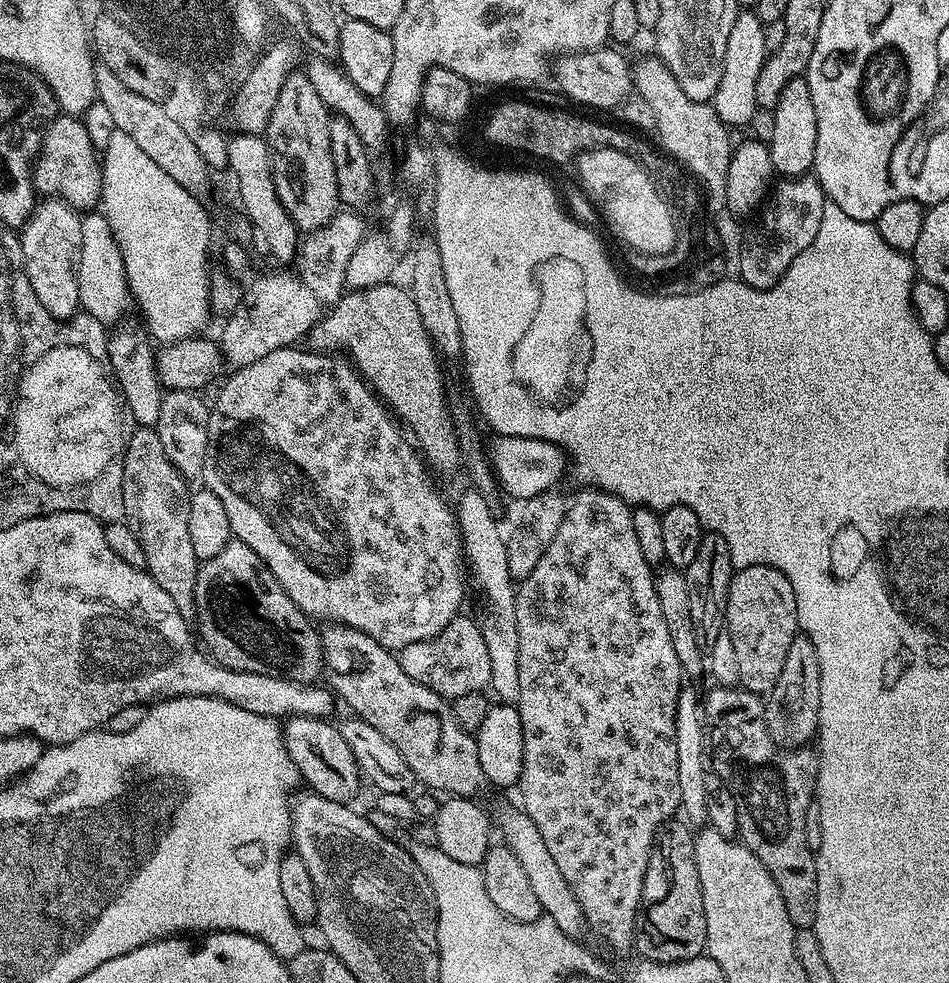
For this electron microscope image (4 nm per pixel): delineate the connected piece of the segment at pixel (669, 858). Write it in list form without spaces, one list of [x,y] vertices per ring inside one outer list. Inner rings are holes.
[[[673,818],[667,824],[661,827],[660,831],[656,834],[656,843],[652,845],[652,853],[650,854],[650,862],[646,866],[646,878],[642,882],[642,898],[640,899],[640,915],[638,917],[638,927],[634,937],[635,951],[640,951],[639,954],[643,959],[653,960],[659,964],[676,964],[679,960],[689,960],[695,956],[701,955],[705,951],[708,935],[706,934],[706,910],[702,902],[702,886],[698,878],[698,866],[696,865],[696,855],[694,854],[694,846],[696,841],[694,839],[694,832],[687,823],[681,822],[679,819]]]

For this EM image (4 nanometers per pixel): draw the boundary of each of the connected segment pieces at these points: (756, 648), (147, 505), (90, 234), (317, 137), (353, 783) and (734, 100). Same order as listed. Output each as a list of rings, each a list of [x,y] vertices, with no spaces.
[[[761,564],[733,571],[722,620],[730,634],[730,642],[734,642],[739,687],[757,694],[771,692],[774,682],[778,682],[778,674],[782,674],[790,642],[794,642],[800,627],[790,578],[786,578],[782,570]]]
[[[133,427],[131,429],[124,469],[122,470],[122,498],[127,523],[138,534],[142,550],[146,550],[148,575],[170,594],[178,614],[191,621],[196,614],[194,606],[194,582],[198,561],[194,545],[190,542],[190,484],[184,475],[166,458],[162,450],[162,438],[158,438],[155,427]]]
[[[103,214],[85,215],[81,222],[82,246],[80,265],[77,267],[77,286],[80,295],[80,308],[85,313],[94,318],[98,318],[106,326],[112,326],[112,323],[127,310],[130,306],[130,291],[128,288],[128,278],[124,273],[124,263],[122,254],[118,250],[118,242],[114,242],[114,234],[106,222]]]
[[[293,70],[283,83],[264,133],[271,149],[272,177],[279,201],[303,233],[323,228],[336,215],[340,203],[330,155],[331,115],[304,70]]]
[[[289,716],[282,724],[284,745],[301,781],[305,785],[308,783],[311,791],[330,802],[351,805],[362,785],[360,767],[358,762],[354,762],[350,746],[346,746],[346,738],[342,738],[339,727],[335,723],[332,725],[332,722],[328,718]]]
[[[742,10],[737,13],[727,39],[722,78],[712,99],[713,108],[726,125],[749,125],[757,110],[754,86],[757,85],[758,74],[761,73],[761,68],[767,59],[766,32],[766,26],[758,19],[755,11]]]

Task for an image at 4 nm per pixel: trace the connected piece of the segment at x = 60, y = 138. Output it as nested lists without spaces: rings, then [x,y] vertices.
[[[58,114],[44,129],[40,153],[33,164],[37,191],[63,200],[77,212],[88,212],[99,205],[102,172],[98,150],[90,140],[83,119]]]

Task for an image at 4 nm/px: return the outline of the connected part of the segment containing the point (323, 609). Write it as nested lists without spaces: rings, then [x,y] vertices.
[[[304,346],[279,348],[266,354],[266,358],[258,358],[258,362],[250,362],[250,366],[235,369],[231,374],[233,376],[225,382],[216,401],[213,399],[210,404],[202,484],[218,494],[230,518],[233,537],[246,542],[246,546],[250,546],[250,550],[254,550],[254,554],[266,562],[270,574],[278,578],[282,590],[286,590],[286,594],[290,594],[292,601],[310,618],[321,616],[321,621],[362,630],[362,634],[370,634],[374,642],[389,650],[399,650],[438,634],[461,611],[460,603],[464,600],[464,576],[460,573],[462,549],[456,513],[453,505],[440,497],[421,455],[380,398],[368,387],[364,377],[351,363]]]

